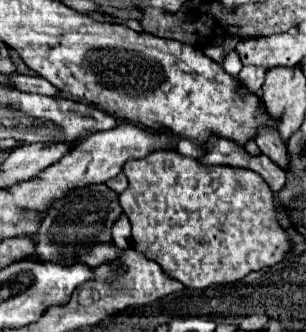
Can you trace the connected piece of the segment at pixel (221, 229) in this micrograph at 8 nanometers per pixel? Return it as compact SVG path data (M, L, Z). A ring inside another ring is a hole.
M155 151L145 159L127 161L123 173L129 179L125 197L119 203L133 225L133 245L147 259L159 263L163 271L179 279L189 289L205 289L209 285L234 285L249 271L271 267L283 259L289 249L289 239L275 219L273 191L267 183L249 169L227 165L205 167L191 157L181 157L175 151Z

